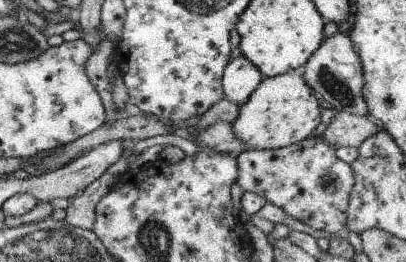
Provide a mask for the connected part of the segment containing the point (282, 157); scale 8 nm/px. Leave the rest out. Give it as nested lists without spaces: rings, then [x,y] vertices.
[[[308,137],[281,149],[245,150],[237,157],[236,183],[244,192],[257,193],[264,202],[268,201],[282,209],[289,217],[307,225],[315,231],[323,231],[328,238],[345,231],[349,195],[354,185],[353,173],[349,164],[335,156],[334,149],[323,141]]]

